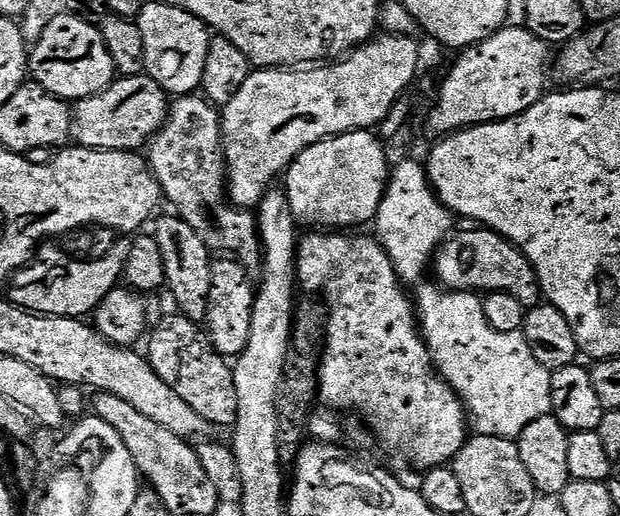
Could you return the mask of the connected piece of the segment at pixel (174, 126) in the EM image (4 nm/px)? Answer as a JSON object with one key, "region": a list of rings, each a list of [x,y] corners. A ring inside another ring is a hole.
{"region":[[[178,96],[173,99],[170,107],[170,113],[166,115],[166,122],[158,129],[157,134],[150,139],[148,143],[148,161],[150,163],[150,170],[154,173],[154,179],[158,181],[158,186],[162,190],[165,201],[171,202],[175,206],[177,217],[183,218],[192,228],[196,228],[196,236],[200,236],[200,240],[204,240],[211,252],[217,252],[222,256],[229,256],[235,262],[239,262],[241,266],[248,272],[254,272],[261,267],[262,264],[262,241],[258,235],[258,220],[257,217],[249,209],[236,206],[230,200],[228,193],[228,163],[226,160],[226,153],[222,151],[222,119],[219,111],[205,97],[202,96]]]}

